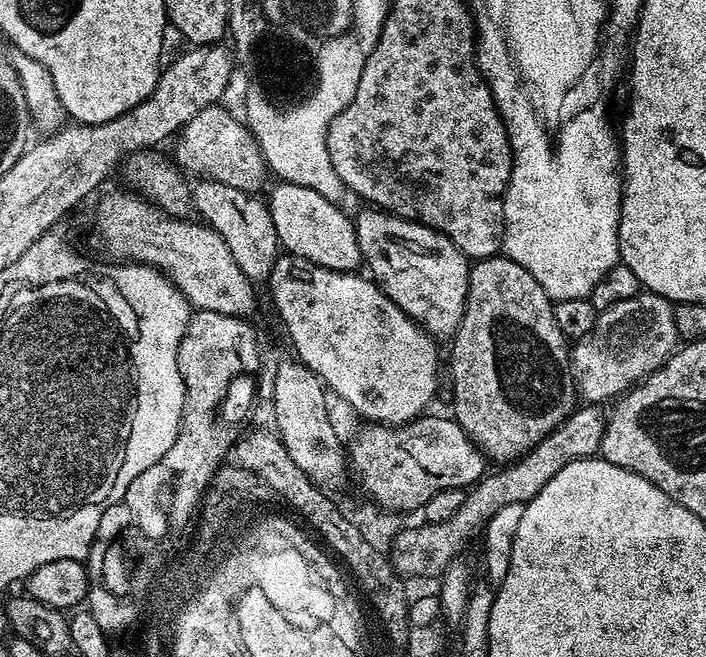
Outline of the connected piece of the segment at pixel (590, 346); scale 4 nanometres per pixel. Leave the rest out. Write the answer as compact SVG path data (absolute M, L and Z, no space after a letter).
M641 291L640 295L634 298L626 298L626 302L618 302L603 309L597 315L596 324L590 334L575 341L570 348L572 379L576 381L579 399L592 406L600 406L603 405L603 400L611 401L619 397L629 388L639 384L644 377L659 370L668 361L668 357L677 351L679 340L678 326L674 326L672 301L655 296L653 292Z

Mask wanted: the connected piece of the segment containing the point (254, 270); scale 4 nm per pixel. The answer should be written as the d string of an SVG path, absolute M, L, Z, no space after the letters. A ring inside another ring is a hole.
M200 178L197 184L191 185L192 207L198 213L199 219L207 224L209 228L213 228L222 238L222 242L226 242L226 246L230 250L230 254L234 254L234 262L238 262L238 270L242 270L242 274L246 274L246 278L253 282L267 281L268 276L272 273L272 267L278 255L278 241L276 231L274 230L274 222L270 218L270 210L267 203L259 195L250 192L239 192L234 186L226 186L226 182L218 182L217 180L209 180Z

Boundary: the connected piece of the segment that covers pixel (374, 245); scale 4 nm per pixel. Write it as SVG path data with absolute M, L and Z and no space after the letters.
M368 206L365 209L365 212L355 213L354 223L363 263L366 268L368 264L367 271L374 277L375 283L379 284L383 292L425 332L436 338L451 337L462 322L468 297L470 264L464 253L456 249L450 238L424 224L418 224L414 220L404 220L401 216L394 216L375 206Z

